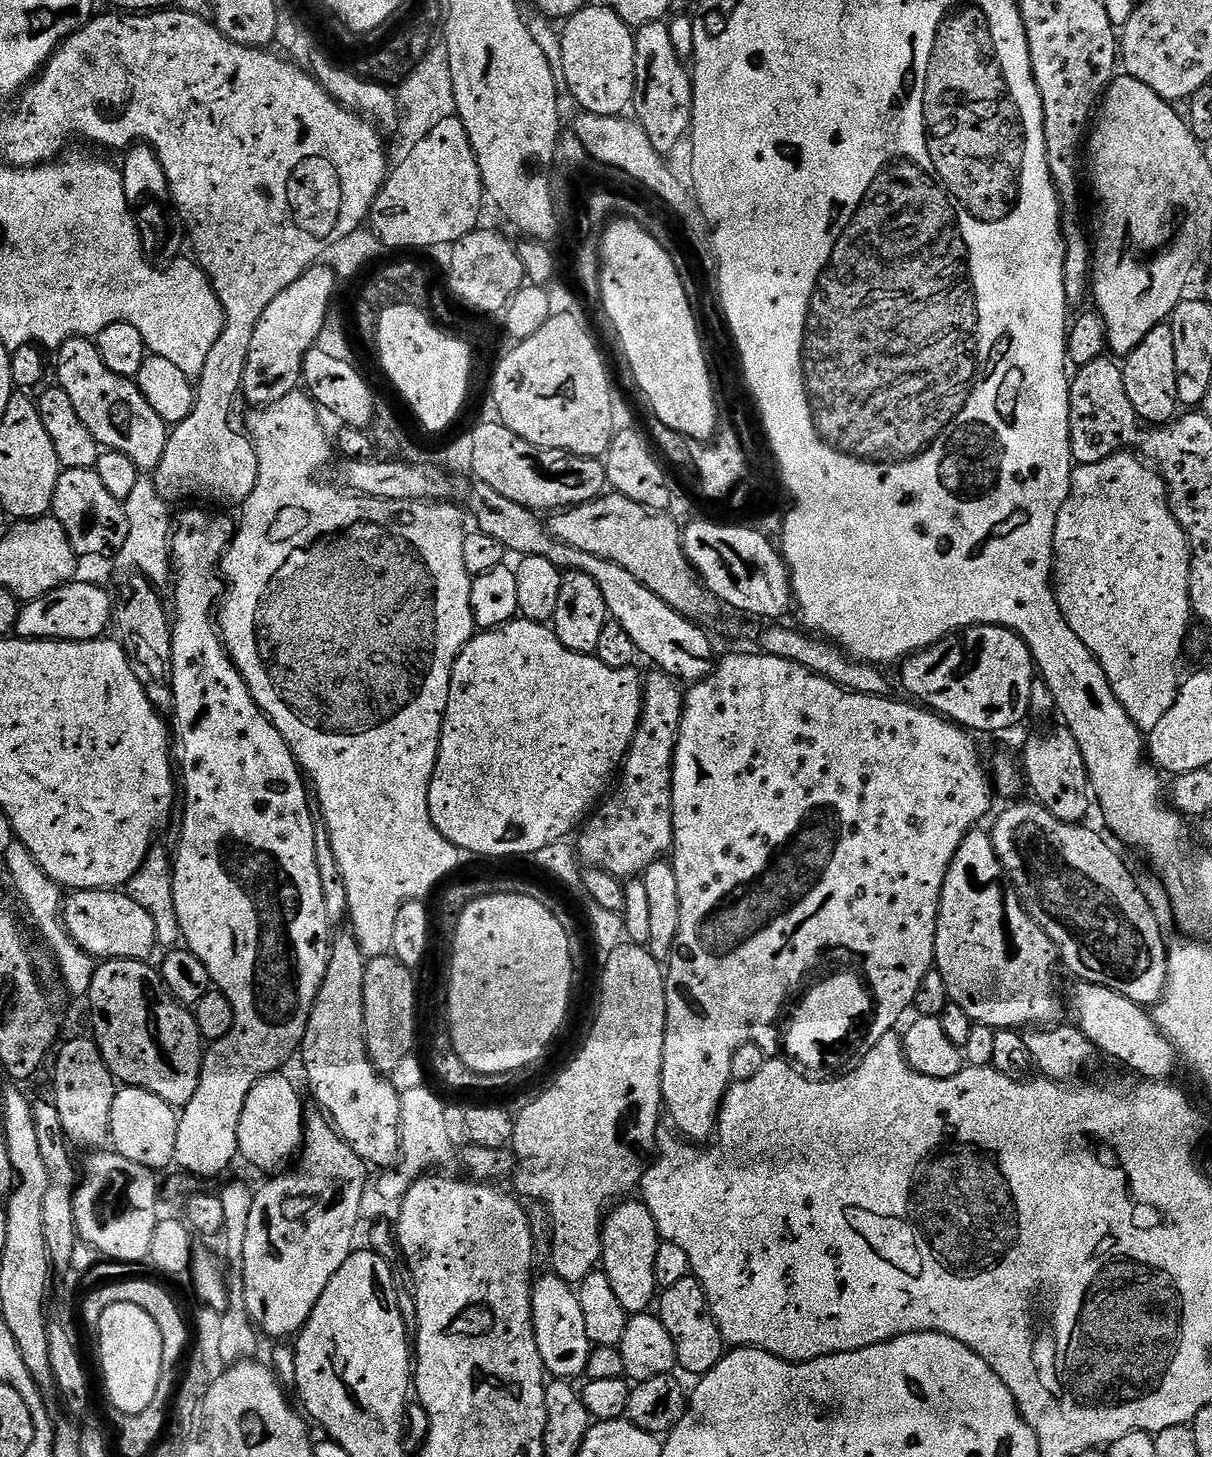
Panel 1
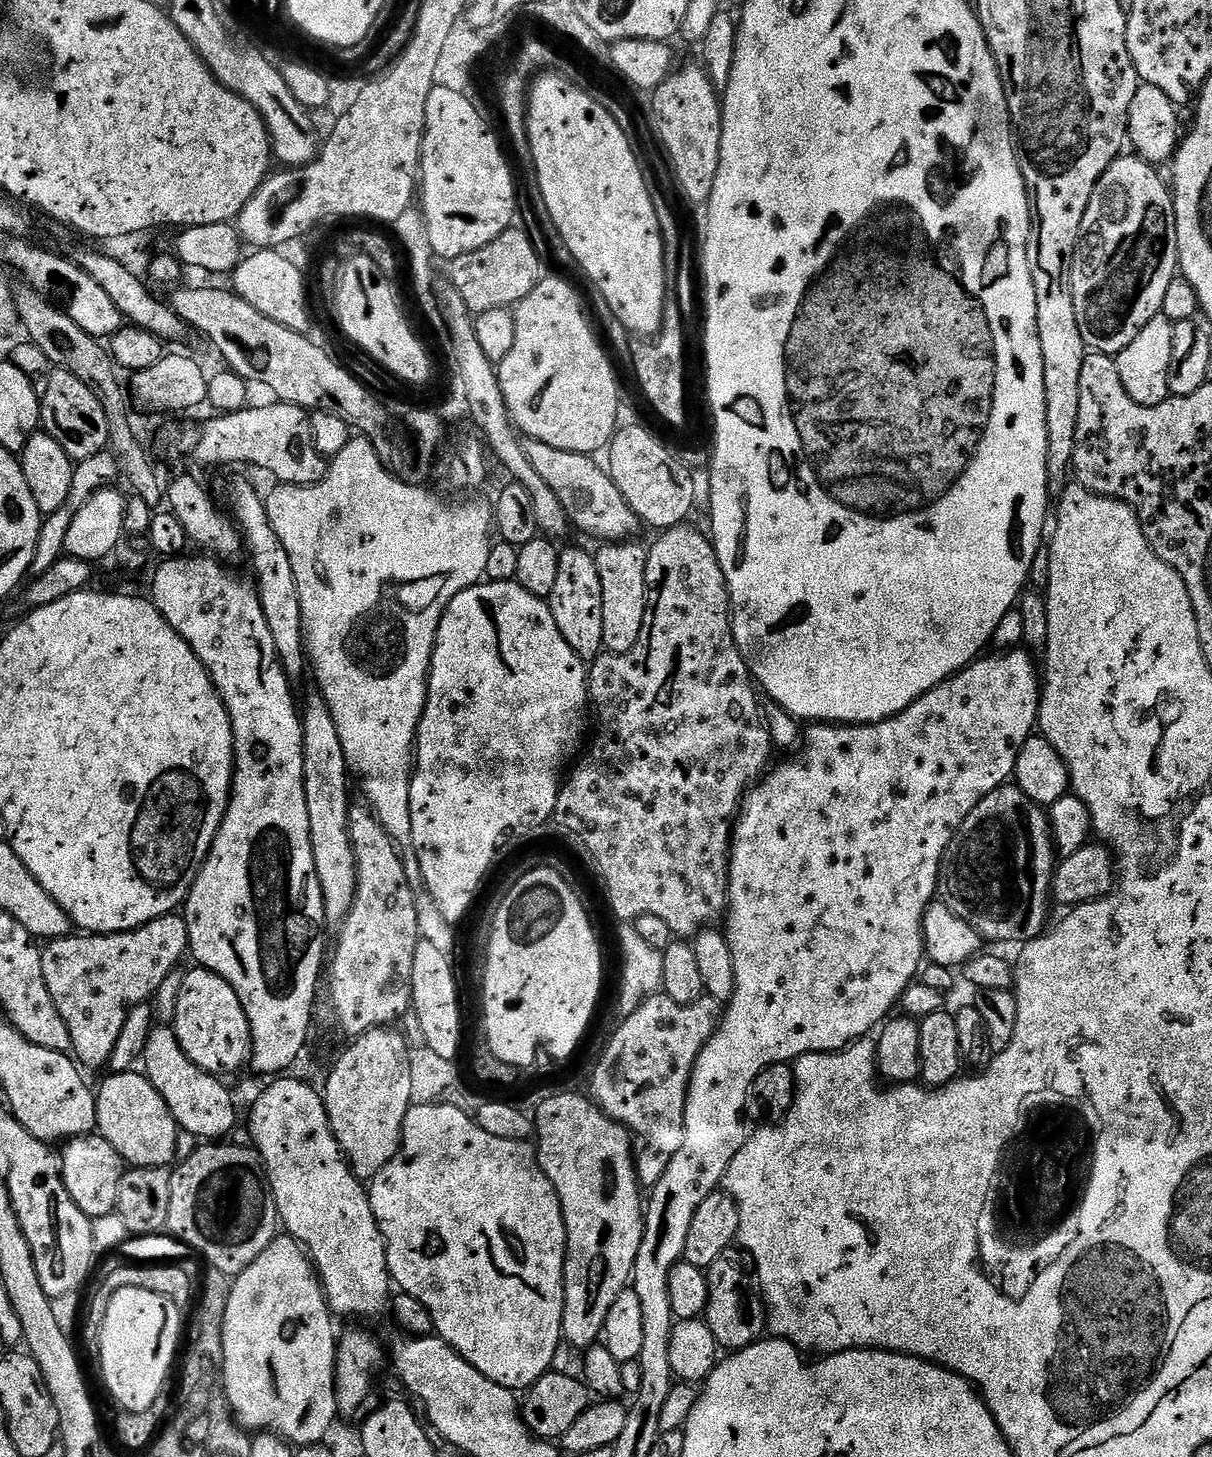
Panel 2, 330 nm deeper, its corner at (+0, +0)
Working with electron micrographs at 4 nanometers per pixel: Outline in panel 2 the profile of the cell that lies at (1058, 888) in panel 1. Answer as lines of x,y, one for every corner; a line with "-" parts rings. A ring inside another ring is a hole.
1005,786
982,798
982,802
978,802
978,806
970,810
966,822
962,822
962,826
954,834
940,862
938,900
963,922
968,923
985,941
1035,940
1049,923
1048,904
1050,905
1052,874
1057,863
1047,811
1026,798
1020,788

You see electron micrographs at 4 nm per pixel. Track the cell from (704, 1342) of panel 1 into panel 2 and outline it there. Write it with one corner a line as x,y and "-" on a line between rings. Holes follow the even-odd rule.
732,1254
720,1256
706,1269
706,1275
708,1304
704,1308
703,1319
710,1326
717,1345
721,1349
739,1350
755,1344
766,1332
766,1305
754,1287
753,1277
744,1273
743,1266

